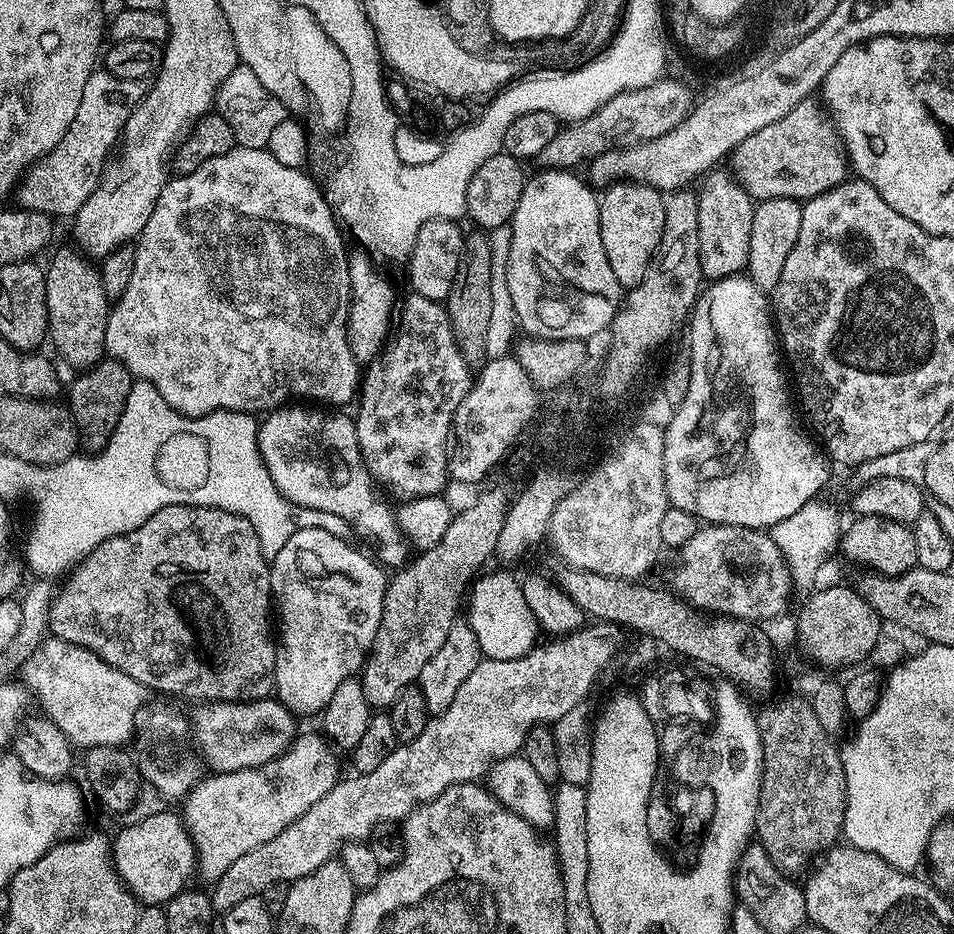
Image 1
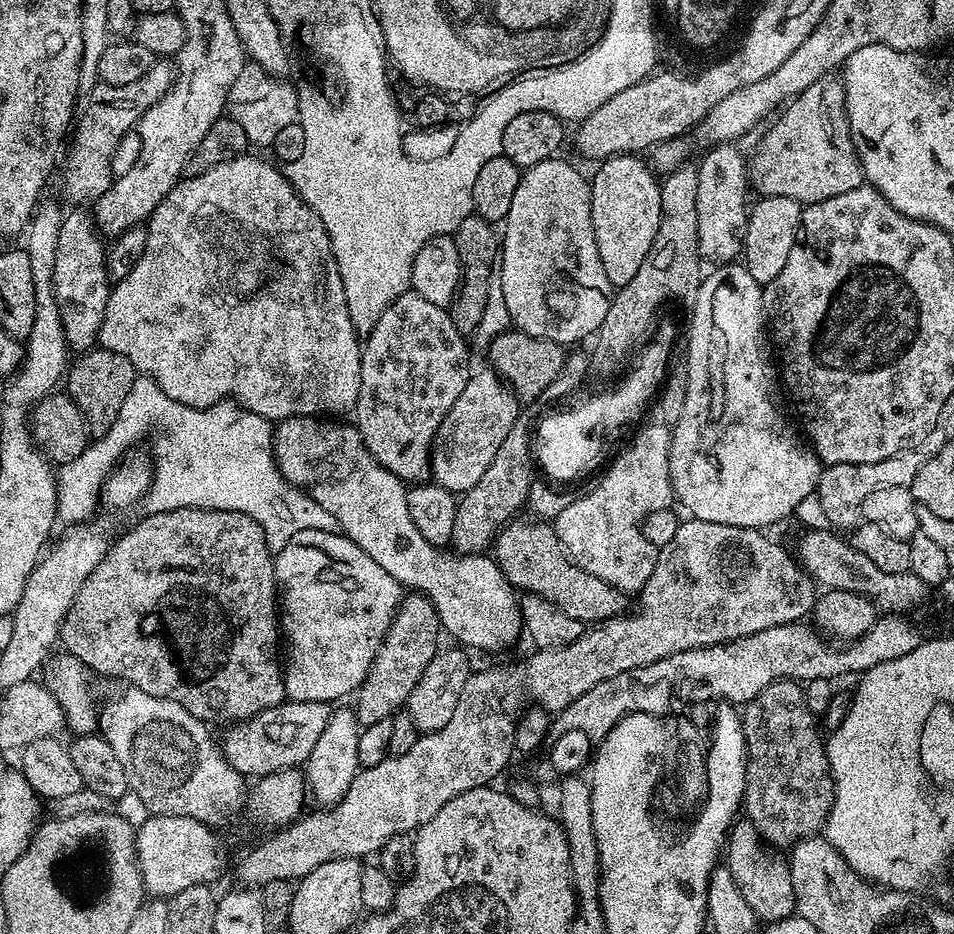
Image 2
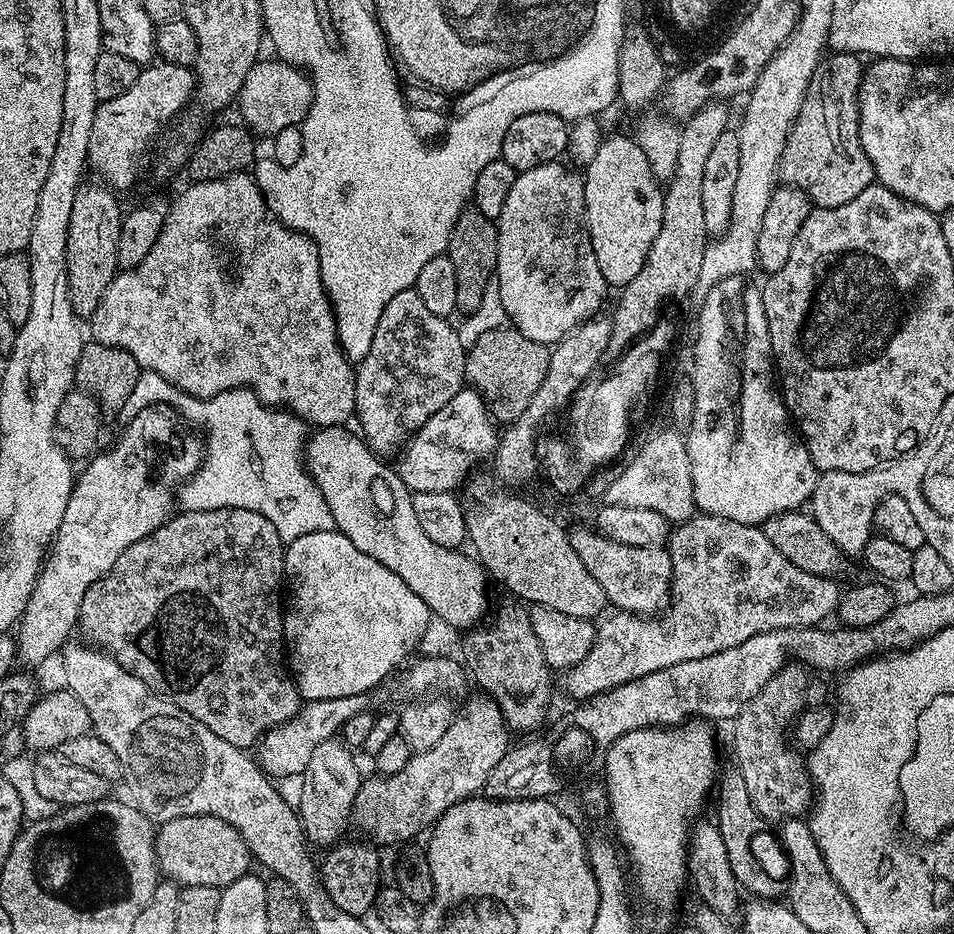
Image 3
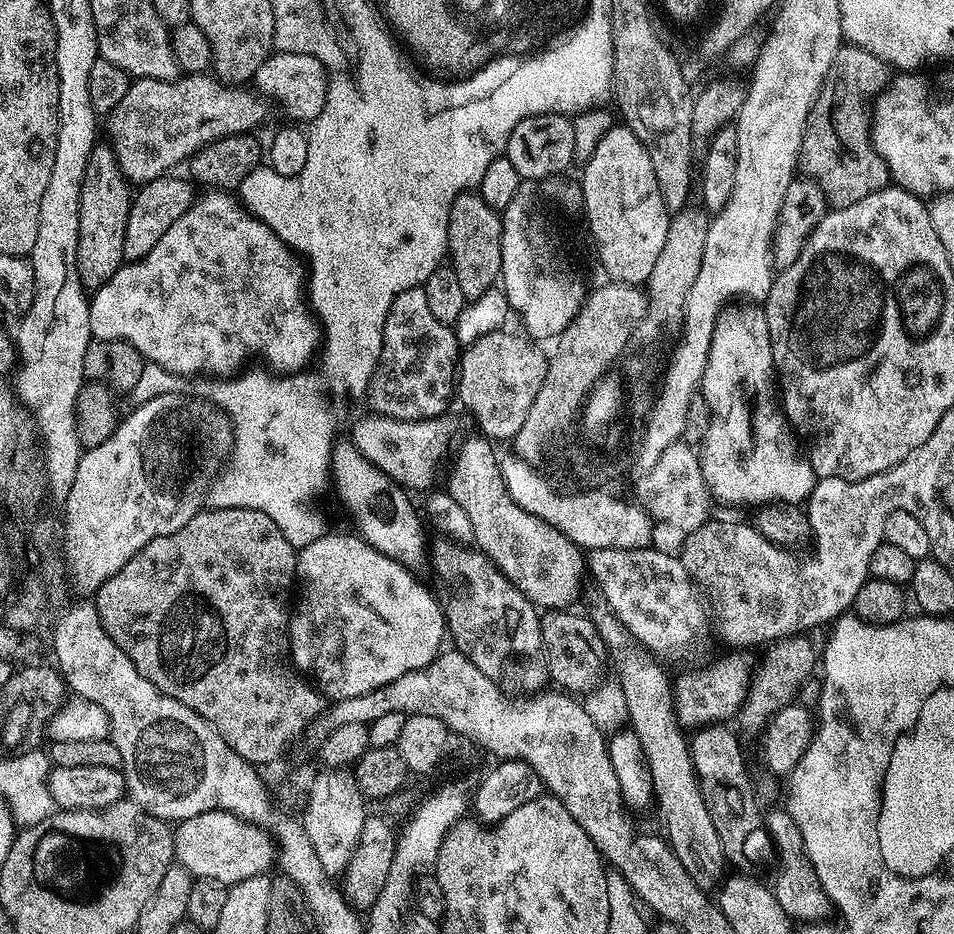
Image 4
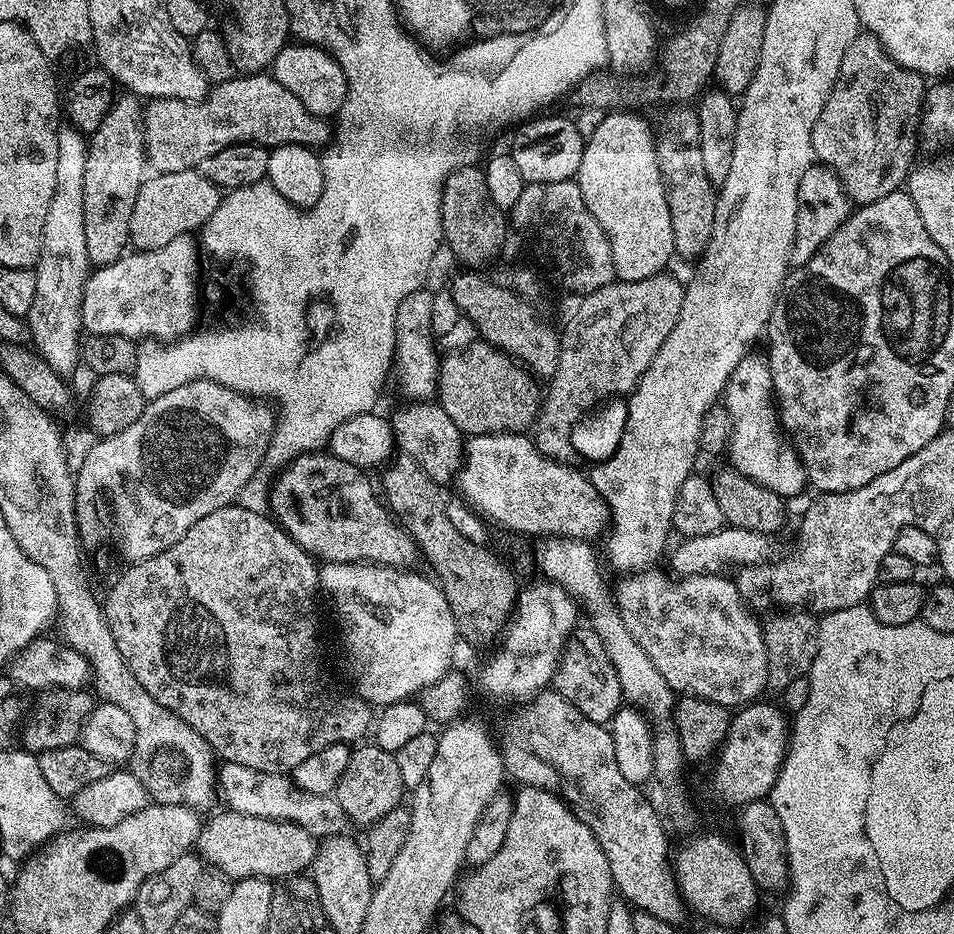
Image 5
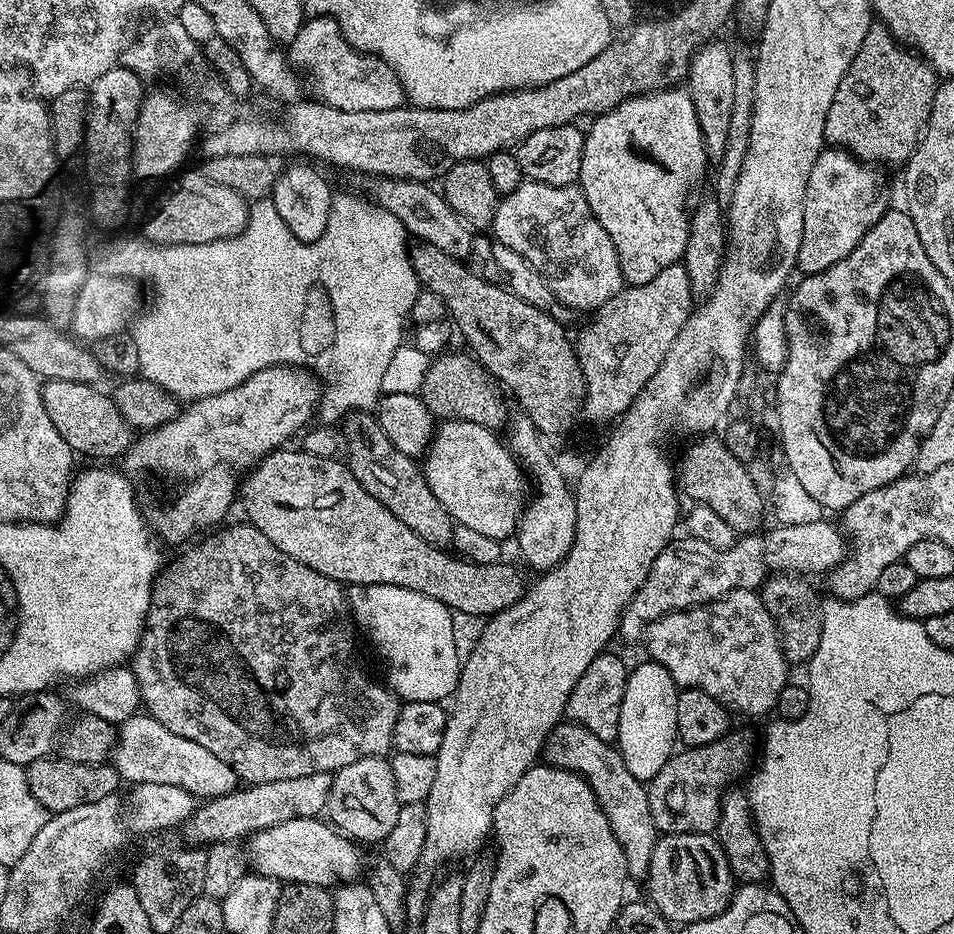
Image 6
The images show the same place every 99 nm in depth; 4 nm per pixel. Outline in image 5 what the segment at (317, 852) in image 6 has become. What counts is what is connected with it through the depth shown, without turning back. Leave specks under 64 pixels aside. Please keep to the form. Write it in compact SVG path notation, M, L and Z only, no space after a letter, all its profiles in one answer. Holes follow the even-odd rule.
M221 811L210 820L205 819L200 829L198 855L205 865L221 868L233 881L251 876L283 878L311 869L312 861L316 859L318 840L302 830L302 826L288 820L268 820Z

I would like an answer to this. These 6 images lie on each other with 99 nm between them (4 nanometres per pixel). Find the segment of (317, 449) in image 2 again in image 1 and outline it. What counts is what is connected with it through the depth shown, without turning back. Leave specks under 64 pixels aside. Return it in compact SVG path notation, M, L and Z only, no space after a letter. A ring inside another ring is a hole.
M281 406L267 413L259 421L256 430L256 445L274 486L278 486L278 490L291 504L338 514L338 518L352 525L357 537L365 536L366 539L376 543L377 553L375 552L375 555L381 565L403 565L409 559L410 548L404 536L401 535L400 528L396 525L395 511L391 507L388 509L386 501L380 500L379 494L381 493L374 487L372 478L364 469L364 460L360 456L358 446L355 419L351 415L348 417L344 413L347 411L344 410L325 410L320 406L292 407ZM492 572L489 576L483 576L475 581L476 589L474 584L466 604L466 623L474 630L481 653L489 660L509 660L524 656L538 643L538 625L530 606L526 606L526 598L522 598L517 577L506 572Z

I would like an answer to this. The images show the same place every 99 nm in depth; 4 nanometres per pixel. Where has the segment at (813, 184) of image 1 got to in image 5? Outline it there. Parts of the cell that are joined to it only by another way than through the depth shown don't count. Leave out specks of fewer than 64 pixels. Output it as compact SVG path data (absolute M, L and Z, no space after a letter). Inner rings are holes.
M862 30L854 42L850 42L832 93L826 98L826 106L822 106L822 114L818 114L818 122L814 122L812 155L825 168L835 172L853 205L878 202L878 198L886 198L886 194L905 187L917 159L916 140L918 144L918 125L922 120L925 91L925 77L894 62L872 32Z

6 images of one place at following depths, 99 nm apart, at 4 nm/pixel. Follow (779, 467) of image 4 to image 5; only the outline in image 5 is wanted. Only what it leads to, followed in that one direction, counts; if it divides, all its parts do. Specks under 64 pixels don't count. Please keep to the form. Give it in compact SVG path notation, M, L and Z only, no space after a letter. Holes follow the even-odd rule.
M749 354L738 362L738 366L734 366L724 387L723 404L732 423L732 433L728 436L727 463L755 484L761 484L779 496L787 498L805 491L808 473L782 431L772 390L772 375L763 355Z

